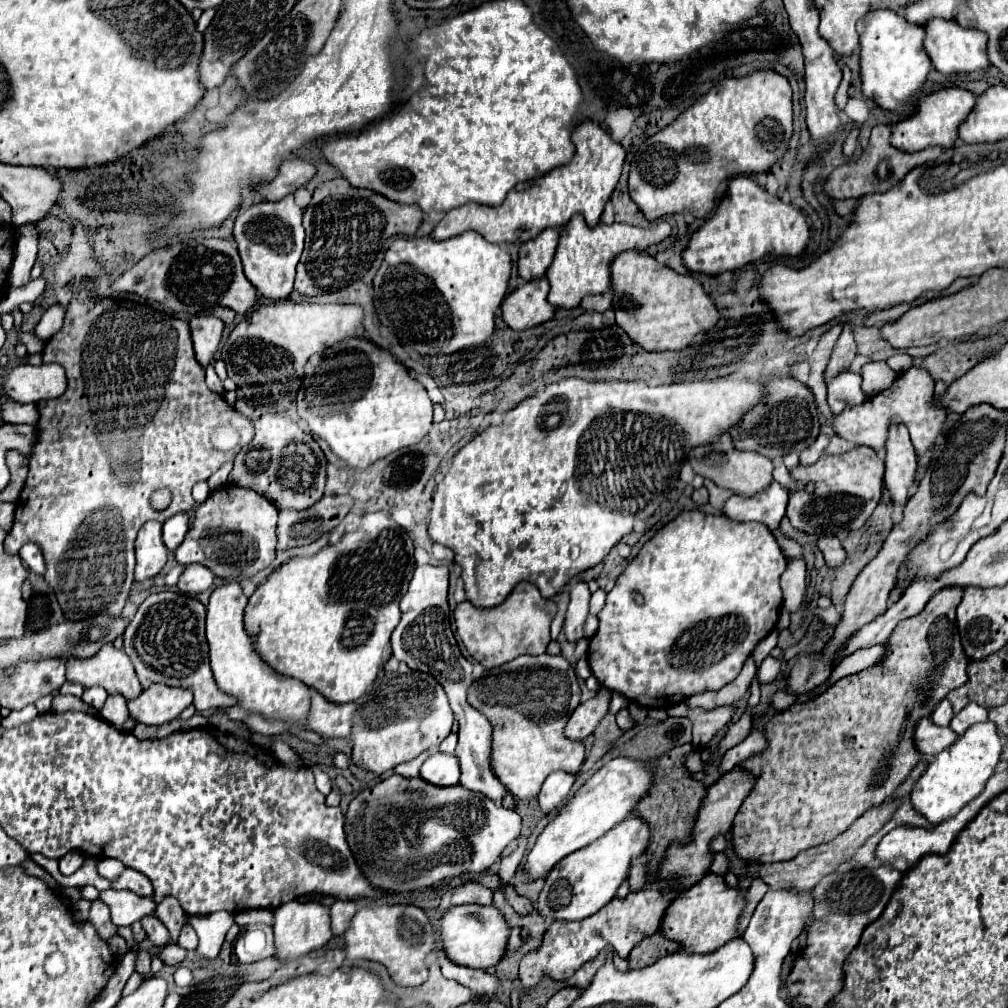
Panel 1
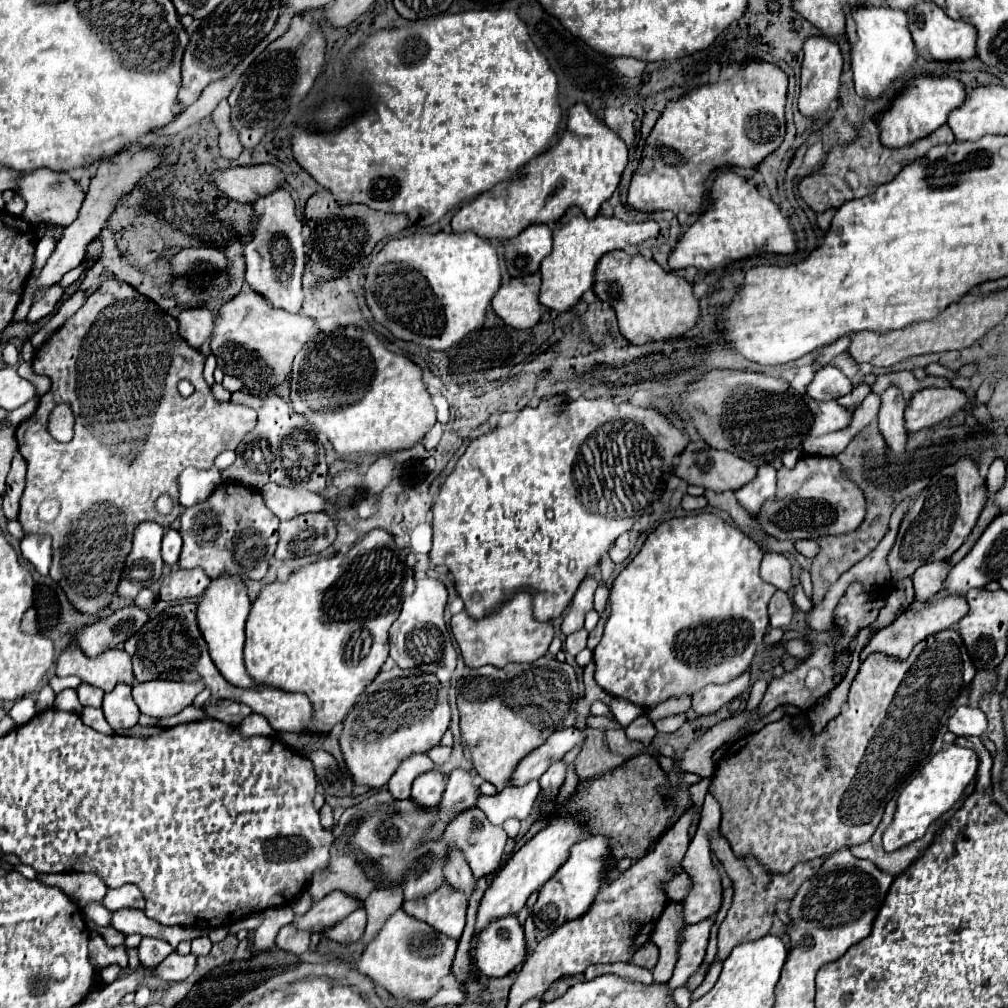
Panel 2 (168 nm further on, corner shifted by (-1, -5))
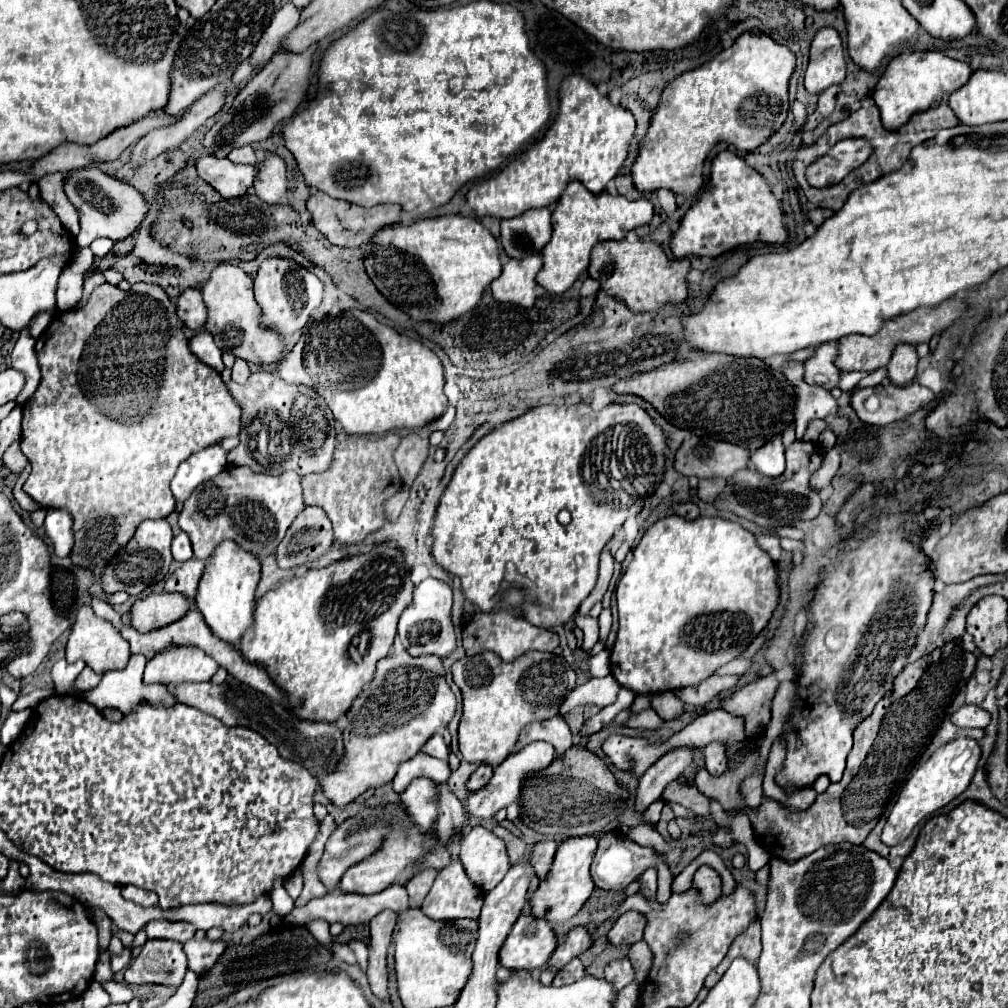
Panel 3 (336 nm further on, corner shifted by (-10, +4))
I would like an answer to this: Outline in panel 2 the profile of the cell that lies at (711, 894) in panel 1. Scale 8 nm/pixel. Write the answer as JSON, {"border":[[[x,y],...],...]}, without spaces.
{"border":[[[669,903],[665,907],[665,911],[661,913],[661,917],[655,925],[655,931],[651,935],[653,943],[661,951],[659,961],[653,969],[653,981],[655,983],[665,983],[673,975],[675,961],[677,961],[677,937],[679,937],[683,925],[685,925],[685,921],[683,921],[681,903]]]}

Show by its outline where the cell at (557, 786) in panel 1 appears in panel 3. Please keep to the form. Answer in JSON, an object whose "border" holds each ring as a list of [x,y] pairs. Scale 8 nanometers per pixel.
{"border":[[[562,716],[530,724],[522,732],[520,740],[522,742],[532,742],[532,740],[550,742],[556,748],[556,760],[562,758],[562,754],[566,754],[566,750],[572,748],[572,732],[570,732],[570,728],[568,728],[568,724],[564,722]]]}

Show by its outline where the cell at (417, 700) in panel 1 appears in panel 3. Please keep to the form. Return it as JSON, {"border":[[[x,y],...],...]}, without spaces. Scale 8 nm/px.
{"border":[[[402,652],[398,656],[382,658],[372,682],[364,686],[346,714],[350,728],[344,732],[346,756],[340,772],[330,776],[318,774],[324,794],[336,806],[346,806],[368,788],[392,782],[398,764],[418,754],[430,736],[448,726],[456,712],[456,704],[438,656],[414,658],[408,652]]]}

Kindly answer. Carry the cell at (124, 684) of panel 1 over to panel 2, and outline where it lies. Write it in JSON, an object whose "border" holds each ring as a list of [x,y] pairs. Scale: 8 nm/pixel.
{"border":[[[71,643],[67,649],[61,651],[55,663],[55,673],[59,677],[77,675],[81,681],[99,687],[103,691],[113,691],[117,683],[133,685],[133,669],[131,657],[125,651],[109,649],[103,655],[87,657],[77,643]]]}

